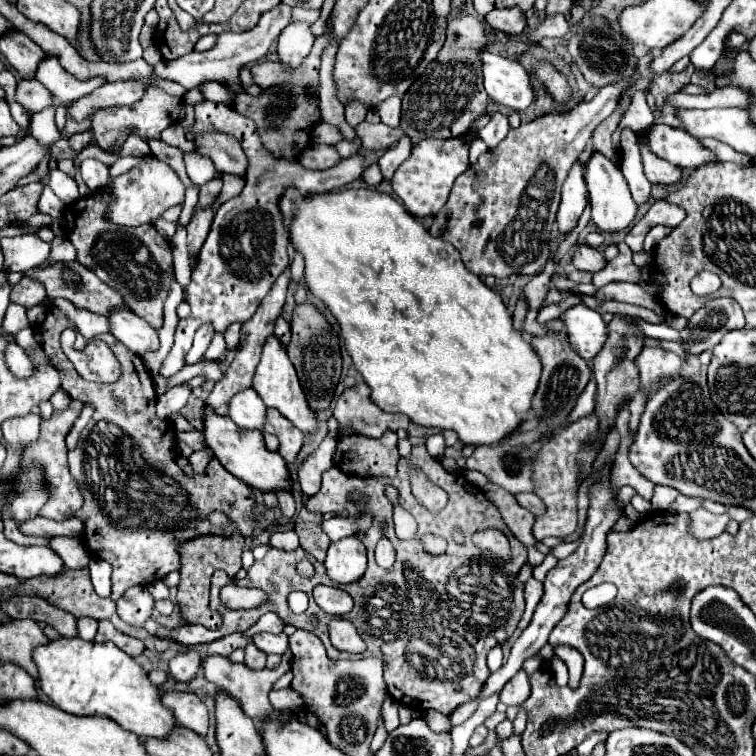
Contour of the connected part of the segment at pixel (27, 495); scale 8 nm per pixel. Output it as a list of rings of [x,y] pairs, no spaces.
[[[37,465],[27,467],[27,471],[19,477],[19,493],[11,499],[9,505],[3,507],[3,523],[5,537],[17,545],[49,545],[47,537],[27,537],[17,529],[15,521],[25,521],[37,517],[39,509],[47,503],[49,491],[43,481],[43,469]]]

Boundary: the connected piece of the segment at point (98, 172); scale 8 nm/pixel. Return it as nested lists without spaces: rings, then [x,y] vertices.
[[[85,159],[81,163],[81,177],[91,191],[101,191],[109,183],[109,169],[97,159]]]

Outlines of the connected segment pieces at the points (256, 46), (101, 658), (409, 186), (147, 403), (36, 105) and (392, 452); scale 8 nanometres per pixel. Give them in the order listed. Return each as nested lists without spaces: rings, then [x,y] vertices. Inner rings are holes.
[[[279,3],[279,7],[275,7],[273,11],[269,11],[269,13],[265,13],[261,17],[261,21],[259,21],[259,25],[255,29],[245,31],[245,33],[219,33],[215,47],[211,47],[209,51],[205,51],[205,53],[195,53],[193,51],[193,53],[183,55],[183,57],[179,57],[175,61],[159,61],[159,65],[153,67],[153,73],[159,79],[177,81],[187,89],[199,87],[205,81],[215,81],[215,83],[225,85],[233,93],[245,93],[241,77],[239,77],[239,71],[247,63],[255,63],[255,61],[259,61],[259,59],[263,59],[267,55],[269,45],[289,25],[289,19],[291,19],[291,7],[285,5],[285,3]]]
[[[57,639],[33,651],[33,661],[39,667],[41,691],[51,703],[73,715],[103,715],[113,719],[123,729],[141,739],[165,739],[175,729],[173,713],[161,705],[163,689],[153,685],[147,671],[133,661],[115,643],[93,643],[75,639]]]
[[[489,115],[479,117],[475,121],[475,127],[457,137],[457,139],[449,139],[449,141],[437,141],[437,139],[423,139],[419,143],[413,143],[413,151],[409,155],[409,159],[405,159],[399,169],[395,171],[391,185],[393,191],[399,195],[399,199],[403,201],[403,205],[417,217],[435,217],[439,213],[439,209],[445,205],[451,185],[457,179],[457,175],[463,173],[463,169],[469,167],[469,143],[477,137],[479,129],[485,127],[489,121]]]
[[[51,305],[47,311],[47,319],[39,325],[39,333],[43,337],[41,347],[47,353],[47,357],[51,359],[51,365],[55,365],[55,369],[61,375],[61,387],[73,399],[89,401],[95,405],[95,415],[93,415],[91,423],[83,429],[83,433],[77,441],[77,447],[69,451],[69,473],[77,481],[79,491],[83,493],[83,499],[85,499],[79,513],[73,513],[71,517],[79,517],[83,521],[83,541],[85,541],[87,549],[91,551],[91,555],[107,561],[113,567],[111,599],[117,601],[121,597],[121,593],[133,585],[149,585],[157,579],[163,579],[167,573],[177,571],[179,569],[179,545],[183,541],[195,539],[199,535],[231,537],[235,531],[229,531],[229,527],[215,529],[207,521],[209,513],[213,513],[213,511],[225,513],[229,517],[229,521],[235,521],[239,525],[239,533],[243,537],[251,537],[253,529],[255,529],[255,515],[253,515],[255,497],[253,497],[251,489],[247,485],[243,485],[243,481],[235,481],[235,477],[231,477],[231,473],[225,471],[219,461],[211,461],[203,473],[195,473],[191,469],[191,465],[187,463],[187,459],[175,453],[175,445],[171,441],[171,431],[175,431],[175,429],[169,429],[171,427],[169,421],[159,419],[153,413],[157,395],[155,395],[153,379],[151,379],[147,367],[143,365],[141,357],[131,353],[121,341],[117,341],[111,333],[107,333],[103,337],[103,341],[109,343],[111,351],[117,355],[123,375],[113,385],[89,383],[75,373],[75,367],[71,365],[71,361],[65,357],[65,353],[62,351],[61,333],[66,328],[73,328],[73,323],[72,326],[65,326],[67,323],[64,321],[61,309]],[[123,529],[141,529],[143,535],[123,535]]]
[[[21,81],[17,85],[17,93],[15,93],[15,101],[19,105],[23,105],[25,111],[35,113],[41,111],[43,107],[51,105],[51,95],[47,89],[43,89],[43,85],[39,81]]]
[[[387,431],[379,439],[349,435],[339,437],[335,465],[347,475],[357,477],[395,477],[397,475],[397,433]]]

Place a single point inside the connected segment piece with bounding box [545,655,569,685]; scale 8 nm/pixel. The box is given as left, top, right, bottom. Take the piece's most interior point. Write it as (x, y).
(559, 668)

